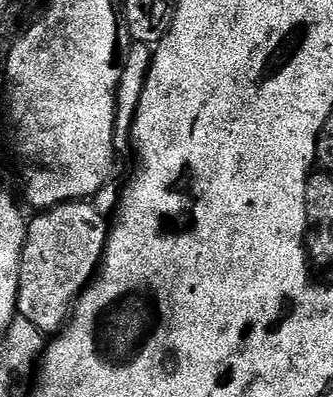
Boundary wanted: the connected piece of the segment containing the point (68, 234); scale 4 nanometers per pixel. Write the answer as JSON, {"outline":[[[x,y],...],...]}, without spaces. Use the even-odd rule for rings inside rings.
{"outline":[[[72,200],[70,204],[46,208],[38,211],[34,216],[37,217],[34,220],[32,217],[25,229],[25,245],[19,270],[17,315],[27,319],[44,334],[57,334],[69,323],[74,304],[96,277],[104,261],[111,224],[108,219],[105,221],[104,214],[93,205],[93,202],[84,200]]]}

